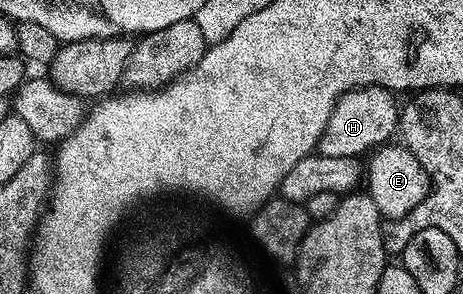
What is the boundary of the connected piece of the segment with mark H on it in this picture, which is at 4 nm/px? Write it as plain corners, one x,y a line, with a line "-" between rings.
360,86
357,90
349,90
345,93
331,112
331,120
327,120
327,128
319,143
320,153
327,156
347,156
360,159
361,154
368,155
388,143
399,130
399,102
393,98
396,98
394,91
385,90
381,86

